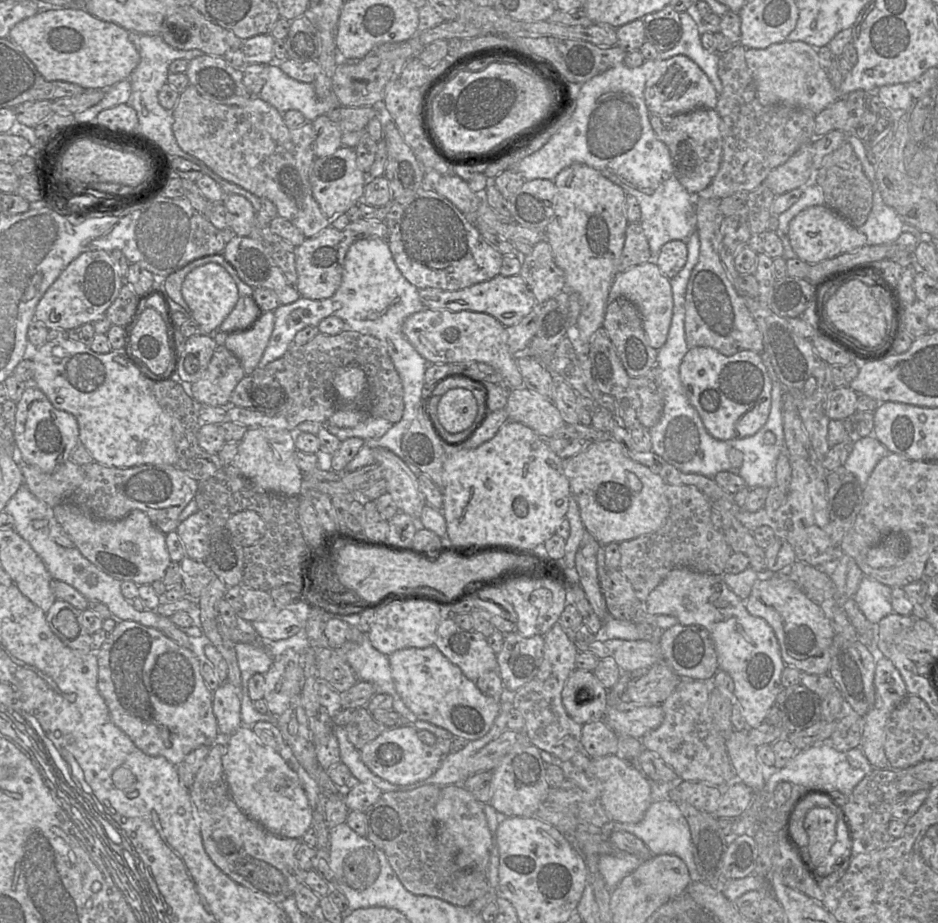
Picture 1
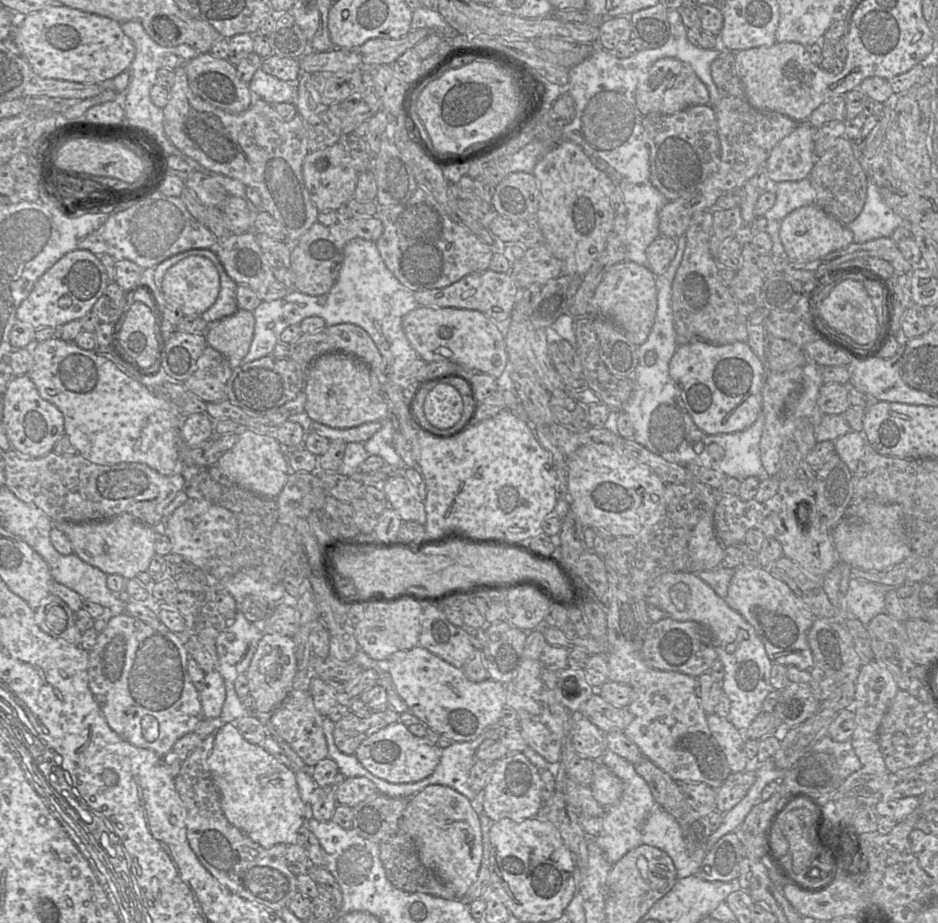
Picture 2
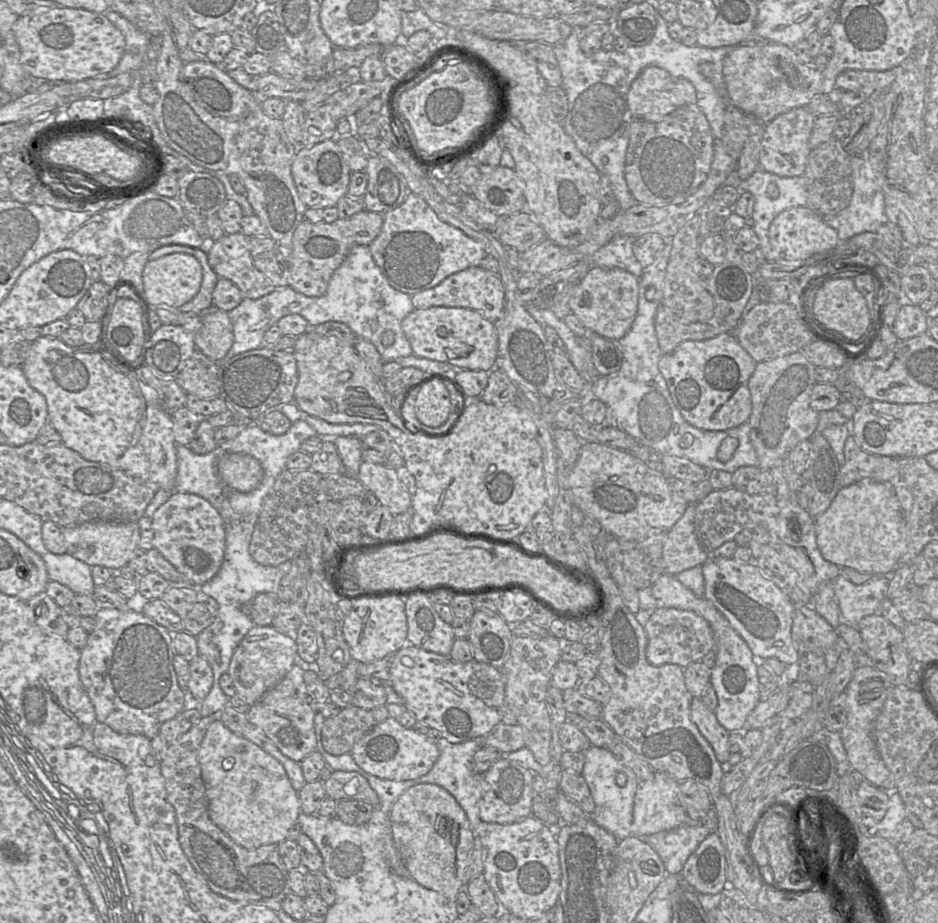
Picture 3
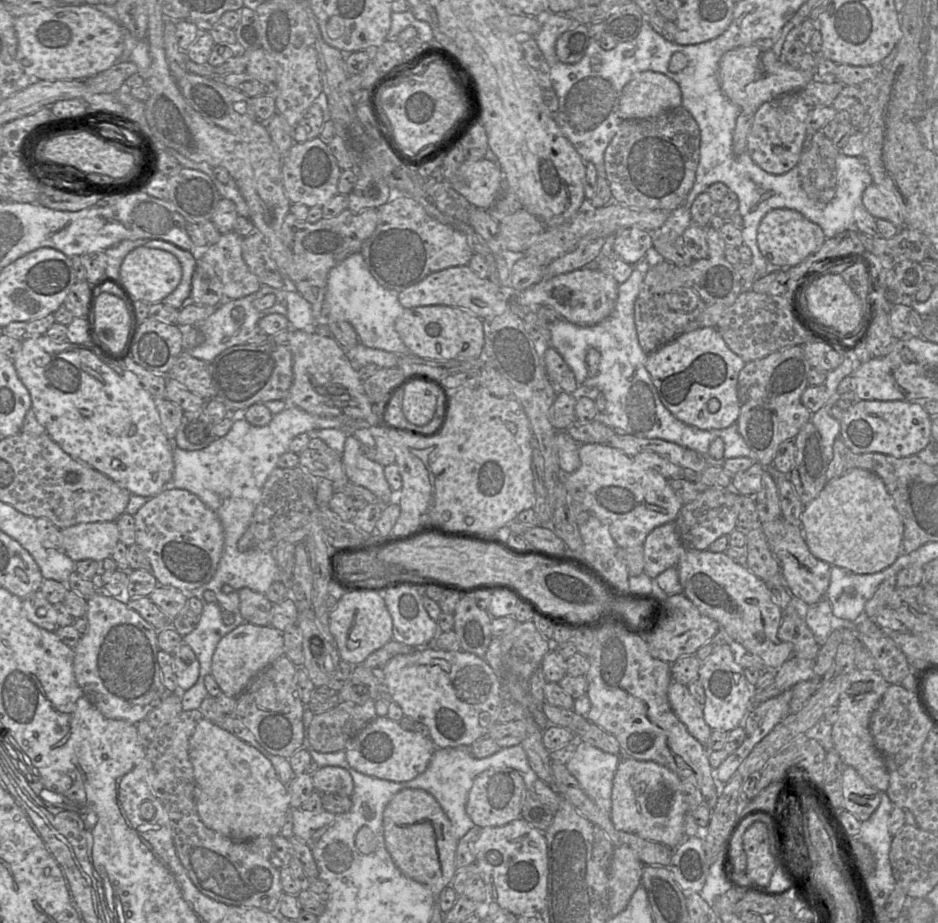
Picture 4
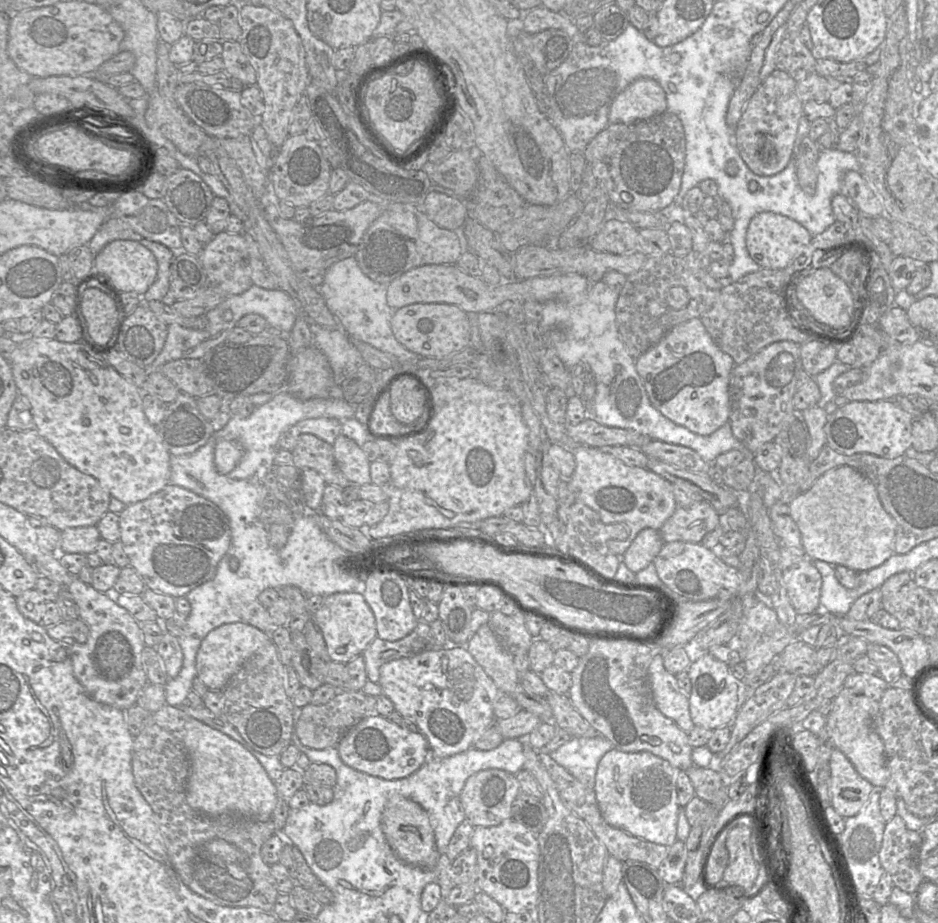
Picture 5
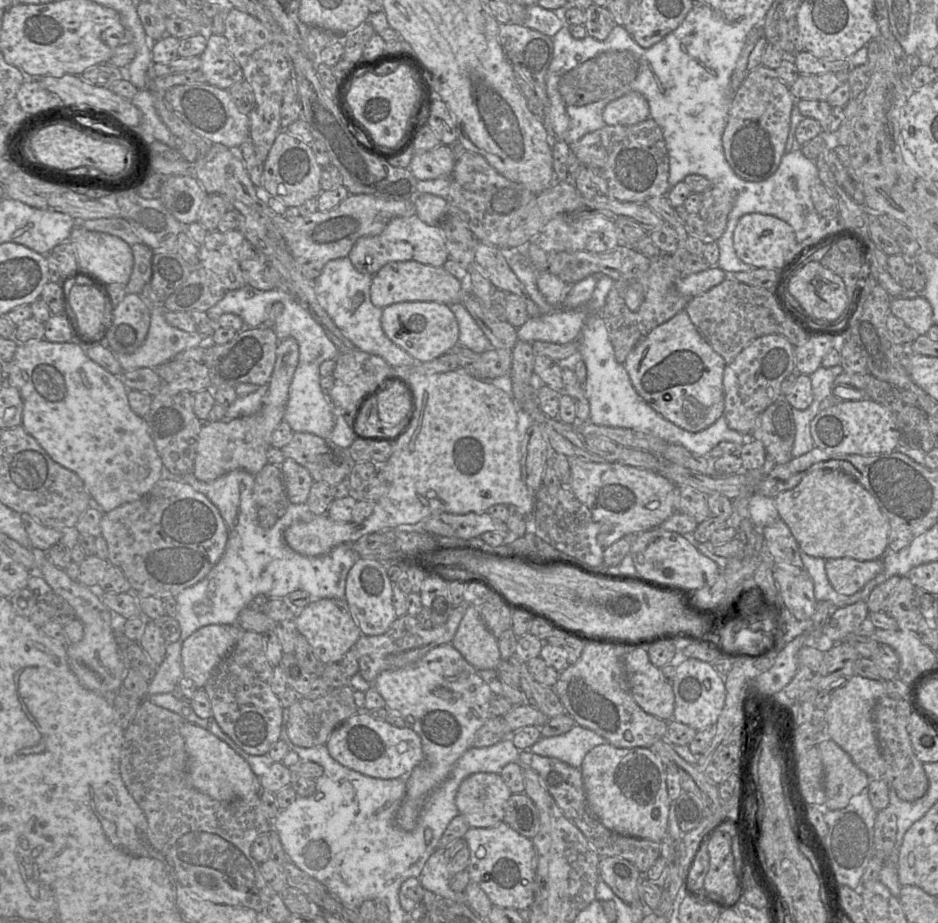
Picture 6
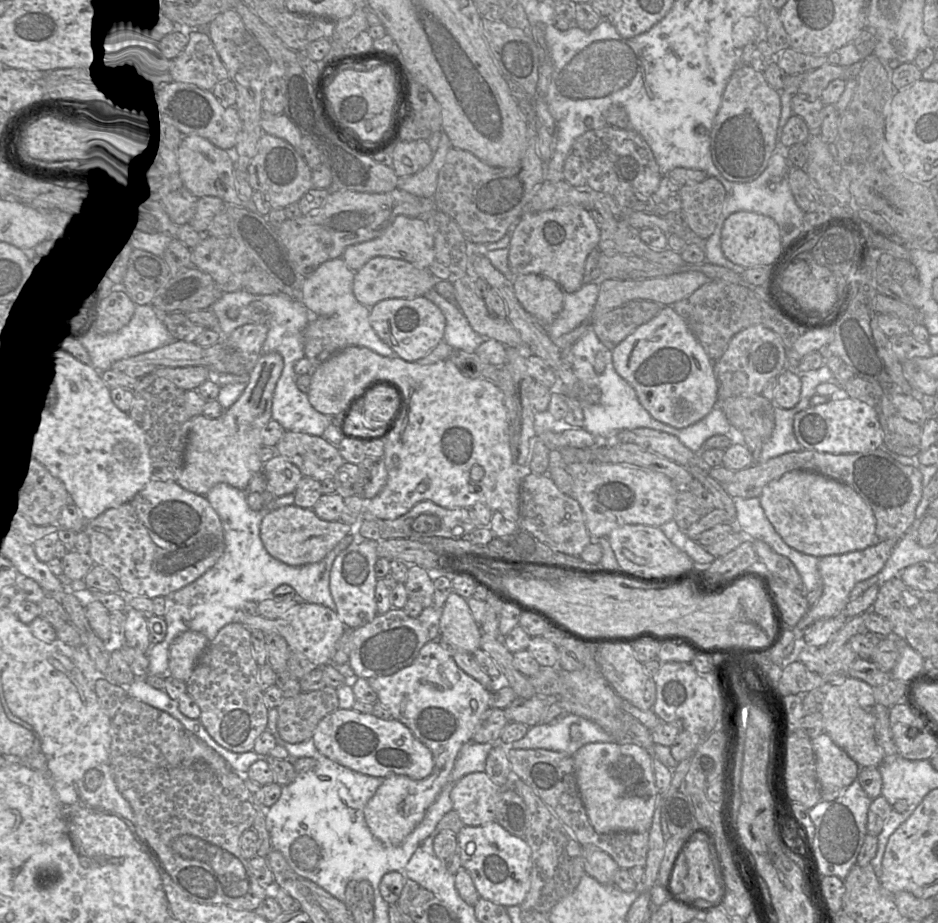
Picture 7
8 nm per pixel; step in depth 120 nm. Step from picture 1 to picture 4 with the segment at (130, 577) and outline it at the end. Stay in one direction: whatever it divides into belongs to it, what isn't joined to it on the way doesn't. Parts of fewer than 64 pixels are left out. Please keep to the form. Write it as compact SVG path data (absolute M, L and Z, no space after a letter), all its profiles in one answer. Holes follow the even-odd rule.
M115 521L81 523L61 529L61 551L75 562L111 558L119 542Z

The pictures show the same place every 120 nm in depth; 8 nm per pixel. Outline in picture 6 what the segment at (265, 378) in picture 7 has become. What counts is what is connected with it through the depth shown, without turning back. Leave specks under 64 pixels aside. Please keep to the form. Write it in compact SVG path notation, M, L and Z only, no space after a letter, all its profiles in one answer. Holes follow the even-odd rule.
M294 338L278 343L275 366L266 385L267 393L259 412L230 421L203 422L197 439L193 475L202 482L212 482L234 470L245 470L257 475L267 464L267 451L271 448L271 436L283 420L288 392L299 361L299 345Z

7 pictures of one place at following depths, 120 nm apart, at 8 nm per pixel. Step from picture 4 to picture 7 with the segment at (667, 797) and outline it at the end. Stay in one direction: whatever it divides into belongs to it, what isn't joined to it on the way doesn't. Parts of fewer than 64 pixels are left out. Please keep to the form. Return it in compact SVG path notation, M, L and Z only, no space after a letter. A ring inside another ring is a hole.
M633 742L589 743L577 750L573 763L581 799L598 833L649 831L659 792L647 750Z

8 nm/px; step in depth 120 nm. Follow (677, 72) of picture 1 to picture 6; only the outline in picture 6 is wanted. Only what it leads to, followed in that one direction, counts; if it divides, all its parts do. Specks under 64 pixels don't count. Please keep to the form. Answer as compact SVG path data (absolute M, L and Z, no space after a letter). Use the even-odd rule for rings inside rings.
M638 92L627 93L606 105L602 117L606 125L634 125L649 118L647 99Z

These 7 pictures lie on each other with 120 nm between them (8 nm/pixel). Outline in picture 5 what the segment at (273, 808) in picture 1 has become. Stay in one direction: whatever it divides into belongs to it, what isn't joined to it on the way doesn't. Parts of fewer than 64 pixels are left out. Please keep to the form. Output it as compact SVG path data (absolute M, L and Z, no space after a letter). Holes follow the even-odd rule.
M190 718L185 724L184 742L190 765L187 802L193 809L208 816L232 814L259 821L271 820L279 800L276 787L247 744L243 745L221 731L193 718Z

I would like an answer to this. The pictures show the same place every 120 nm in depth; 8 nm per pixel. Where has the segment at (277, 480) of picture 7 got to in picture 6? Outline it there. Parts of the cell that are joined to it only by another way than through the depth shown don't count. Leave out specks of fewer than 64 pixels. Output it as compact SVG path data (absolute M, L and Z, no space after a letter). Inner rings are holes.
M286 458L280 465L287 497L292 504L305 504L314 480L309 471Z

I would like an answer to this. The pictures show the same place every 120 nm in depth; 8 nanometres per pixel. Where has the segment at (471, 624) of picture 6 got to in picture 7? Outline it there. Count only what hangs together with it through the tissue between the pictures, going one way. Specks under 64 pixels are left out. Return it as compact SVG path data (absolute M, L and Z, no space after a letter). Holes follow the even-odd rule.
M453 591L440 618L440 641L451 649L472 654L480 649L482 631L474 620L467 600Z

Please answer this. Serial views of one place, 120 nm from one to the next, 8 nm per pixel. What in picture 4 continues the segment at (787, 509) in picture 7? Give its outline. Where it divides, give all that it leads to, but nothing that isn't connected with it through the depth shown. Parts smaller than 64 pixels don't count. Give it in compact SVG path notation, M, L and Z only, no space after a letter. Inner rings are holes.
M852 469L829 480L801 515L810 552L818 559L854 574L874 574L900 556L904 525L884 482L864 469Z

